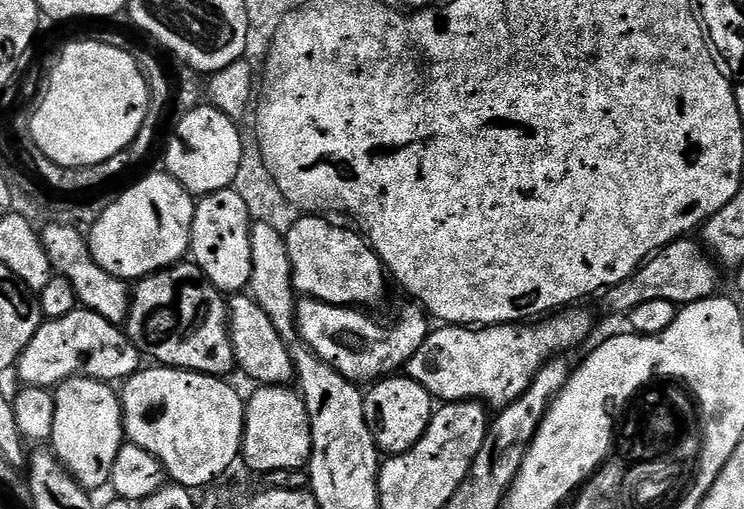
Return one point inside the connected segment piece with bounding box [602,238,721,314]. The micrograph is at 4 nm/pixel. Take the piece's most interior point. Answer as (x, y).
(682, 273)

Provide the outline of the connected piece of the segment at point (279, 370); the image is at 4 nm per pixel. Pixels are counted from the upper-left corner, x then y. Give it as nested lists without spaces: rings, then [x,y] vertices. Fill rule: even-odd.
[[[236,294],[227,301],[228,337],[234,350],[235,367],[241,368],[246,375],[260,386],[279,384],[288,386],[293,383],[296,370],[288,353],[288,347],[279,337],[270,317],[262,310],[251,294]]]

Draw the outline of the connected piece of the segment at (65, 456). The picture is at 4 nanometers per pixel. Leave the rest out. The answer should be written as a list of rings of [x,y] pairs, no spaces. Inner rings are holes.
[[[74,376],[56,385],[54,395],[56,405],[50,437],[51,451],[85,490],[100,488],[103,484],[105,487],[112,478],[114,458],[118,458],[118,450],[126,442],[124,415],[117,389],[103,380]]]

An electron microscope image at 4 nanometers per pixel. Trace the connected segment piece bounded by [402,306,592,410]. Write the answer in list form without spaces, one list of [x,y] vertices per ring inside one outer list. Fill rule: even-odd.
[[[572,306],[523,326],[514,323],[433,327],[414,358],[404,364],[403,375],[418,382],[436,402],[475,400],[492,410],[505,408],[526,392],[546,361],[557,354],[568,354],[591,334],[592,316],[580,307],[584,306]]]

